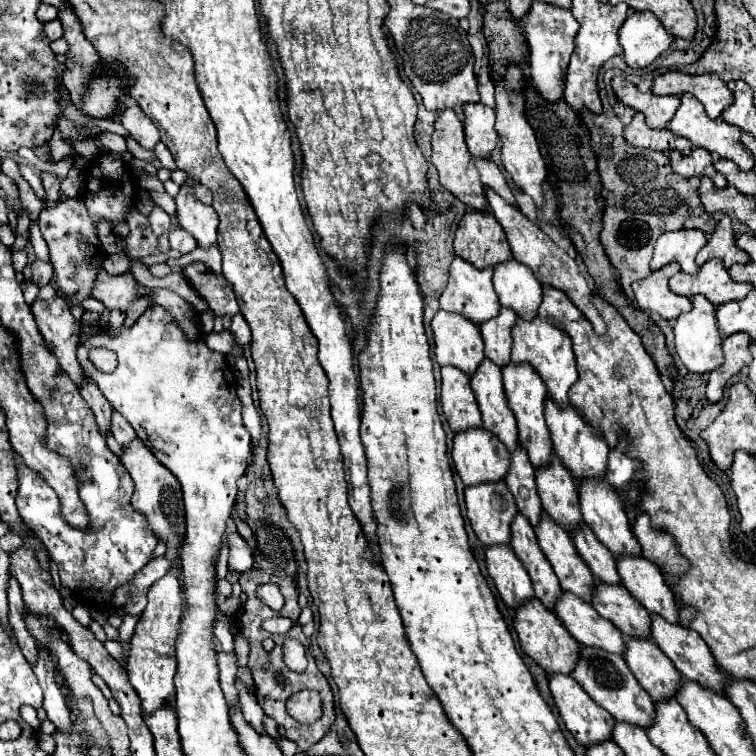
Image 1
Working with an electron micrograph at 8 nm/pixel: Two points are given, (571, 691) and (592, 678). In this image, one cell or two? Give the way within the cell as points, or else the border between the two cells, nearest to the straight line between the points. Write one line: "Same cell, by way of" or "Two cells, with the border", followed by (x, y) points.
Two cells, with the border (570, 674), (570, 677), (578, 681), (582, 689), (600, 707), (606, 709), (614, 717), (615, 721)

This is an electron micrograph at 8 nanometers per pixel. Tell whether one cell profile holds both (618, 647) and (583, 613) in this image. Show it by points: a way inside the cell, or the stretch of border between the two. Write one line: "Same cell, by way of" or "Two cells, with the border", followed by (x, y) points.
Same cell, by way of (597, 627)

